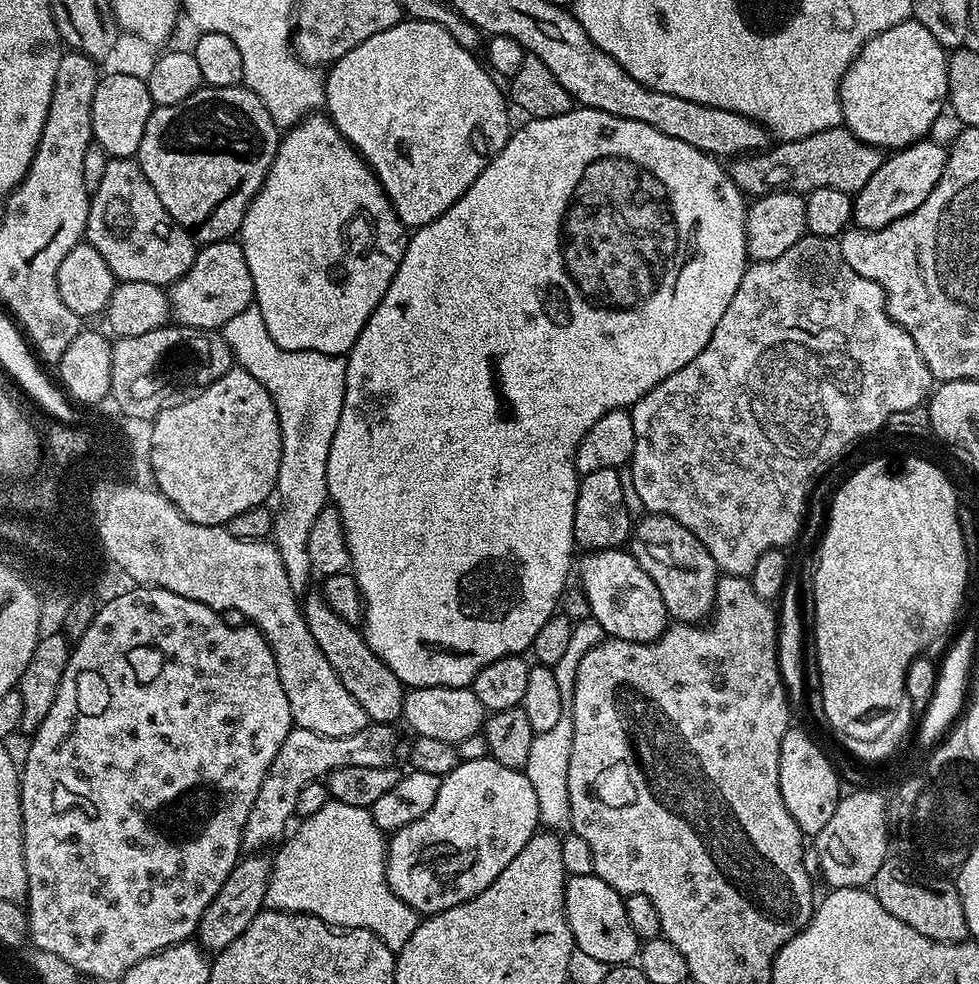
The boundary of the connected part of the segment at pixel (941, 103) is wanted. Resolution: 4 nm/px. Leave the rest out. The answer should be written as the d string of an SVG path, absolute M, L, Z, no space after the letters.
M915 18L903 20L898 26L890 26L890 30L882 30L882 34L878 34L864 43L862 50L856 56L856 60L846 70L846 74L842 78L840 83L840 105L844 115L843 127L847 128L849 132L853 132L862 142L873 144L875 148L881 150L909 148L916 141L925 139L931 133L928 131L931 130L932 123L939 118L940 111L943 108L945 111L948 104L948 58L949 53L940 45L938 38L934 38L934 34L930 34L930 30L926 30L926 26L919 24Z

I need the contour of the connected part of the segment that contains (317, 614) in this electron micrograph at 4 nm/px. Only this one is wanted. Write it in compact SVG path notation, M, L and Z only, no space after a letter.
M309 591L303 597L302 611L310 634L314 634L314 642L318 642L318 650L326 654L326 662L334 666L338 678L342 678L342 686L346 686L354 702L366 710L369 721L373 724L395 725L395 720L399 721L404 715L405 681L396 676L394 670L390 670L390 666L386 666L386 662L374 654L374 650L370 650L364 641L363 631L357 625L338 618L338 614L330 610L319 591Z

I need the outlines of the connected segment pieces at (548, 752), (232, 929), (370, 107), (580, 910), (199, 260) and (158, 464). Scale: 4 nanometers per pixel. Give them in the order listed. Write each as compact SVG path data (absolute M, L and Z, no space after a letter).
M565 710L562 718L550 730L536 732L530 742L530 754L522 769L530 785L534 786L538 798L539 823L548 830L561 830L569 827L570 814L570 746L574 742L574 722L571 711Z
M248 854L236 861L234 870L230 870L226 882L222 882L222 890L218 890L210 906L206 906L195 930L201 948L212 954L222 951L242 934L242 930L246 930L246 926L250 926L250 922L254 922L258 913L265 911L266 886L270 886L273 861L268 854Z
M404 18L400 23L390 26L390 30L382 30L378 34L374 34L374 38L366 38L366 42L354 46L354 50L347 52L341 60L336 61L327 69L324 81L324 102L327 115L330 117L332 125L354 145L356 151L360 153L360 157L372 167L372 173L384 187L384 193L390 198L405 229L421 228L434 222L434 218L446 214L446 210L450 210L450 206L454 206L454 202L458 202L458 198L462 198L462 194L466 194L466 190L474 182L474 178L478 178L478 174L482 174L484 167L504 149L508 141L510 135L510 127L508 128L509 101L506 99L505 93L504 96L500 93L500 88L496 85L497 77L481 61L480 65L472 56L475 55L469 49L458 46L458 42L454 42L454 38L450 38L450 34L442 26L425 20Z
M569 875L564 885L564 917L568 919L576 947L609 966L633 963L642 941L634 934L626 918L624 896L602 882L602 878L587 875Z
M230 239L203 245L197 251L188 273L171 285L167 294L171 319L185 328L216 330L230 322L234 314L242 314L242 310L253 307L254 282L240 243Z
M239 366L229 367L225 371L222 378L218 378L210 386L199 389L189 400L184 400L181 404L165 407L160 410L153 420L153 440L152 440L152 468L155 487L159 492L180 511L188 520L193 520L199 524L215 524L217 526L227 525L230 518L234 518L234 514L242 514L242 510L250 510L254 506L264 504L267 496L270 497L276 490L276 479L278 478L278 466L282 458L282 438L280 437L280 423L278 422L278 414L274 410L274 402L270 398L270 394L266 394L266 390L262 386L262 382L258 382L258 378L254 378L243 368Z

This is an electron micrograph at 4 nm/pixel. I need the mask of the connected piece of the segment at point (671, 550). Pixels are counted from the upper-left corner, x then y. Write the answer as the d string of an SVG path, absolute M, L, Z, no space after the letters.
M644 514L641 520L635 521L630 551L638 566L646 570L650 582L658 586L658 594L662 594L662 602L666 602L666 610L673 621L700 624L711 617L716 606L718 569L714 558L710 558L710 550L706 550L682 522L669 516Z

